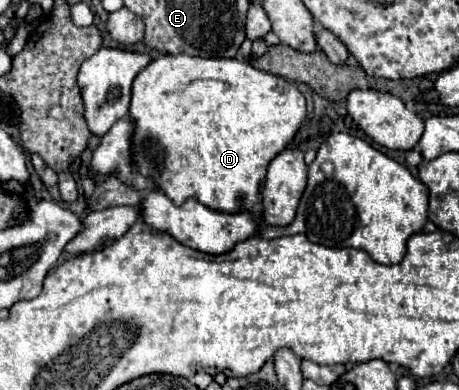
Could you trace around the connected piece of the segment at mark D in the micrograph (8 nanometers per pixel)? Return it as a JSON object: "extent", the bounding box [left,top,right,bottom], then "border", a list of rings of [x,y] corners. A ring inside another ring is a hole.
{"extent":[130,54,306,212],"border":[[[164,54],[154,58],[136,78],[132,84],[132,102],[130,102],[130,118],[134,120],[134,132],[132,132],[132,168],[136,174],[142,174],[144,178],[152,180],[152,184],[156,186],[154,190],[160,190],[164,194],[168,194],[168,198],[180,206],[184,204],[188,198],[196,198],[198,202],[202,202],[204,206],[212,208],[212,210],[220,210],[220,212],[244,212],[244,210],[252,210],[258,202],[260,202],[260,194],[262,194],[262,186],[266,180],[266,168],[270,164],[270,160],[280,154],[286,144],[294,138],[298,126],[302,124],[302,120],[306,118],[306,100],[304,96],[298,92],[298,88],[290,82],[286,82],[280,76],[256,70],[254,66],[250,66],[248,62],[242,62],[240,58],[196,58],[196,56],[188,56],[188,54]]]}

